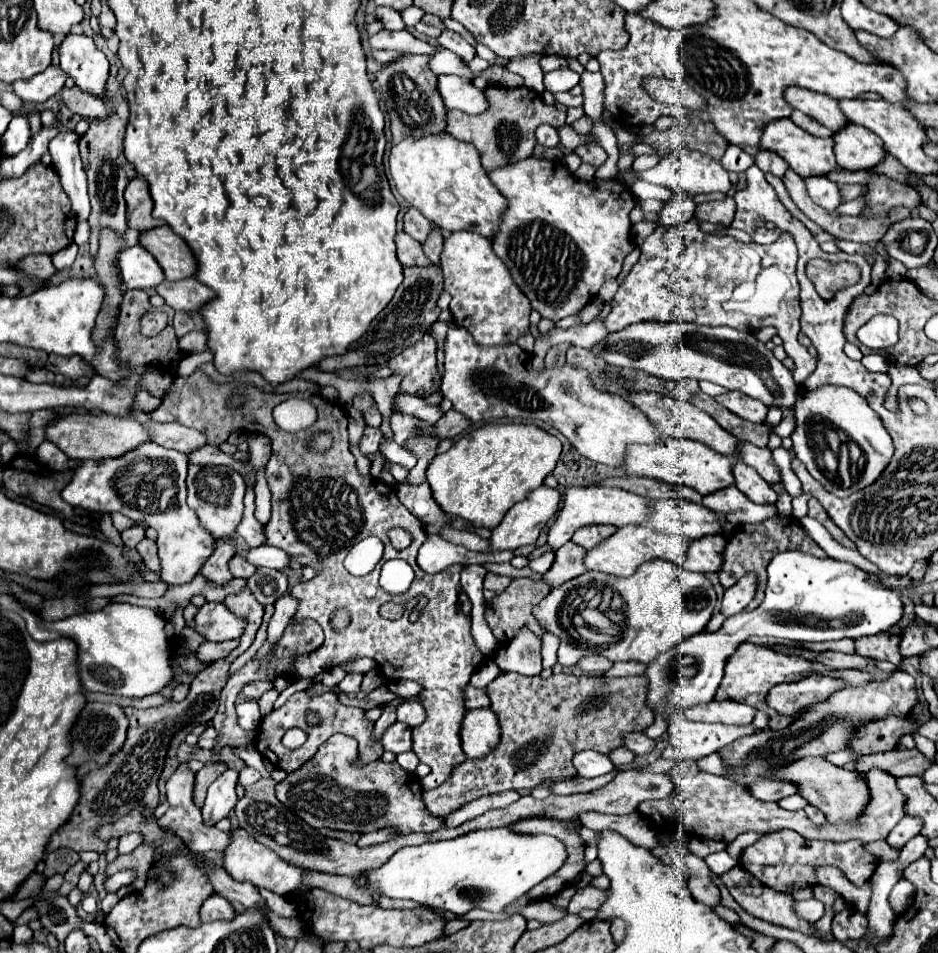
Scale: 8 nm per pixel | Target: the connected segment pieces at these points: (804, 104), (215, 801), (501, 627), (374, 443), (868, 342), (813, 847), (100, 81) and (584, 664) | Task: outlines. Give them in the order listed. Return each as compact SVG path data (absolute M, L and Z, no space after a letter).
M789 89L785 93L785 99L795 109L807 113L833 133L839 133L845 125L849 125L849 119L841 111L839 103L831 97L821 97L821 93L809 93L809 89Z
M227 769L221 777L217 777L209 785L205 805L201 807L205 825L213 827L217 821L225 819L229 815L229 811L237 805L235 785L237 785L237 773L233 773L231 769Z
M515 579L501 595L495 595L485 609L485 620L499 645L511 641L521 627L531 629L539 639L541 627L533 621L531 609L551 591L551 585L543 579Z
M365 427L363 437L361 437L361 453L375 453L379 449L379 441L381 441L383 433L381 429L373 429L373 427Z
M876 315L857 331L857 338L865 346L880 350L897 343L897 319L890 315Z
M789 829L773 831L763 835L757 843L747 847L741 857L739 865L751 873L755 879L759 879L763 885L779 891L779 893L791 893L793 889L813 889L817 885L815 869L821 865L833 865L845 873L845 877L853 885L863 885L871 879L871 875L877 869L877 857L873 857L863 841L817 841L817 839L805 839L799 833L793 833Z
M67 35L59 47L61 69L75 79L75 85L95 97L105 97L109 61L87 35Z
M593 655L593 657L585 657L585 659L581 659L581 661L579 661L579 667L581 667L583 671L605 673L605 671L609 671L609 669L613 667L613 663L611 663L609 659L605 659L605 657L597 657L597 655Z

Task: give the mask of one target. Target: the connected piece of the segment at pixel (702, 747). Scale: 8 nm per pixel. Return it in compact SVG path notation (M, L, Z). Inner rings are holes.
M667 709L671 713L669 721L669 733L671 733L671 745L687 759L701 759L711 753L717 753L719 749L727 747L739 737L753 735L757 727L753 723L749 725L723 725L723 723L691 723L685 719L685 715L677 709Z

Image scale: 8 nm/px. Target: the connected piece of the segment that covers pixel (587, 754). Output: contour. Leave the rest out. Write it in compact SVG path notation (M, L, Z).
M581 751L581 753L577 753L577 759L573 759L573 765L577 767L579 775L587 777L587 779L605 775L605 773L615 769L611 759L607 755L597 753L597 751Z

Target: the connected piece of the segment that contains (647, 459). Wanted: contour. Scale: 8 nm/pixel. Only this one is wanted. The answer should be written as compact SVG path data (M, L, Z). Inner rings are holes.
M667 439L661 445L631 445L629 453L625 455L623 469L629 475L639 477L651 477L665 483L679 483L693 487L701 495L715 493L719 489L735 485L733 479L733 461L729 461L725 455L709 449L703 443L689 441L689 439Z

